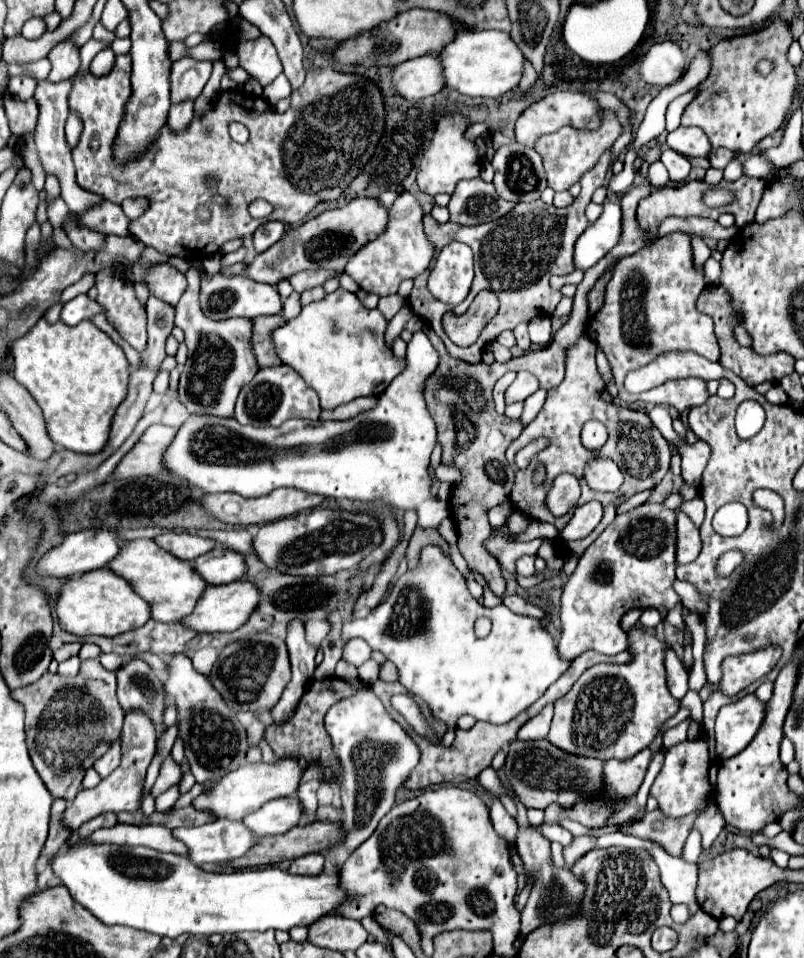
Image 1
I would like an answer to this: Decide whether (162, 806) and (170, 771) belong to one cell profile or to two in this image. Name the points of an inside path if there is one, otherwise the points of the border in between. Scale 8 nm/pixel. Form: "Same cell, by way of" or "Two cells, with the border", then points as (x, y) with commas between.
Two cells, with the border (154, 799), (157, 799), (163, 792), (166, 792), (171, 786), (174, 786), (175, 784), (179, 783)

